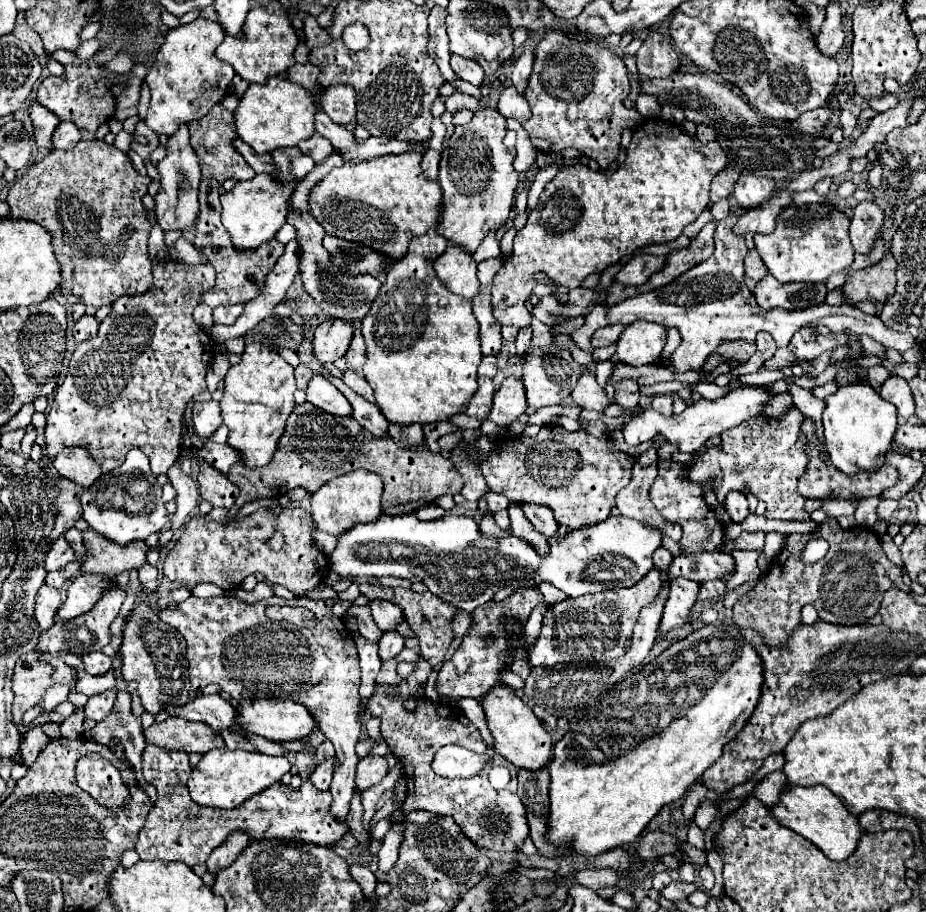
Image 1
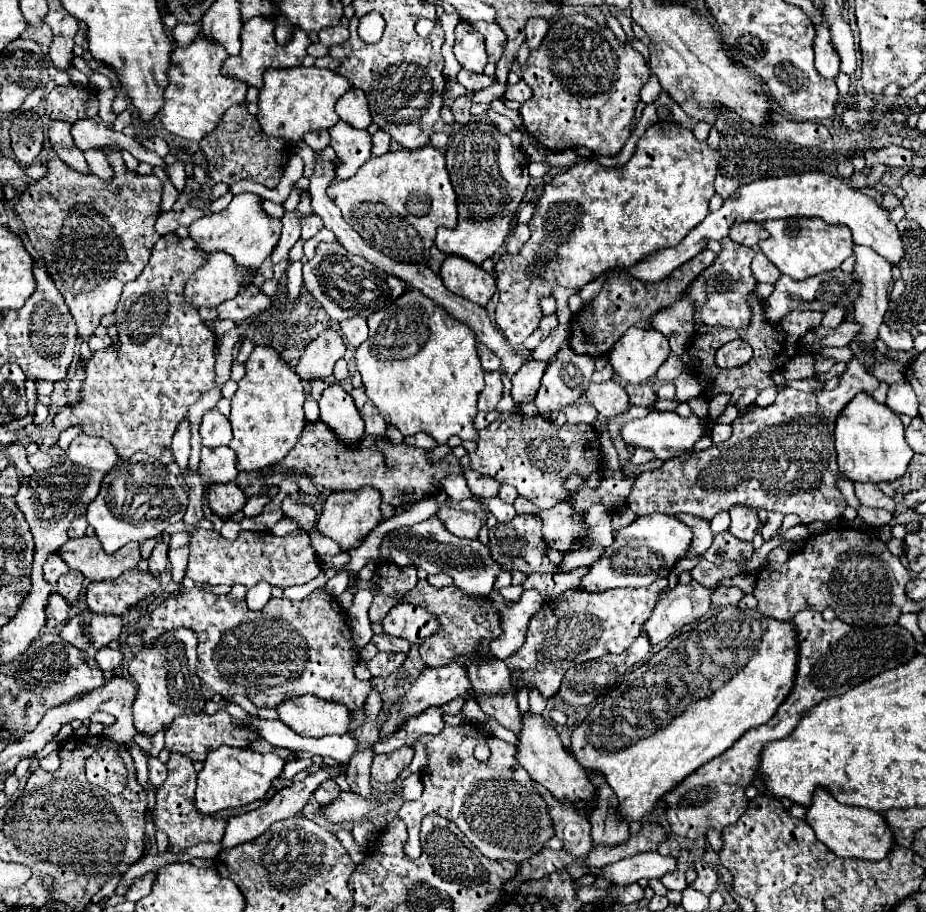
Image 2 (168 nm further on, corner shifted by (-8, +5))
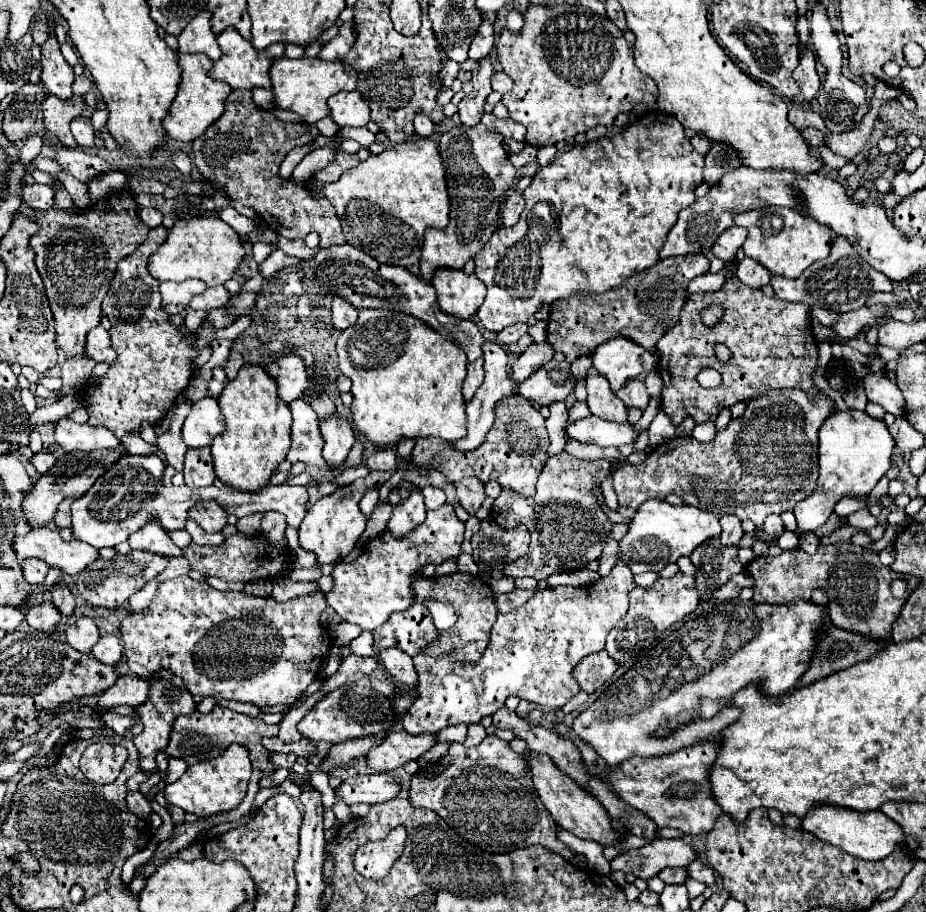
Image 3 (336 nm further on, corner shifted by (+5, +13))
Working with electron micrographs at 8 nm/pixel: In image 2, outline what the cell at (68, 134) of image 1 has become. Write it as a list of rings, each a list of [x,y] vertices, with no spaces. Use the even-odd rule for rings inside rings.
[[[78,120],[72,126],[72,136],[80,150],[90,150],[90,148],[106,150],[106,148],[116,146],[116,148],[128,150],[138,162],[148,162],[150,166],[160,166],[160,162],[164,162],[164,158],[146,150],[134,138],[128,138],[122,132],[114,132],[112,128],[104,126],[102,122],[96,122],[96,120]]]

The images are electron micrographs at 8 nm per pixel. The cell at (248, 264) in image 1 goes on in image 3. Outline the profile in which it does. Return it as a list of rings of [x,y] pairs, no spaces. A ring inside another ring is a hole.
[[[185,280],[185,282],[161,282],[159,286],[163,306],[167,308],[169,314],[179,314],[193,296],[203,294],[207,290],[207,284],[203,280]]]

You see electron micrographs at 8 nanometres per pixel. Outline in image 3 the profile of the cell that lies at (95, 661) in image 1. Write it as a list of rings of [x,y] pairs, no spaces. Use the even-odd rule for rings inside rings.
[[[113,634],[103,636],[93,646],[93,650],[91,650],[91,656],[97,658],[99,662],[103,662],[103,664],[115,664],[115,662],[119,662],[121,660],[121,654],[123,654],[123,646],[121,646],[119,638],[113,636]]]

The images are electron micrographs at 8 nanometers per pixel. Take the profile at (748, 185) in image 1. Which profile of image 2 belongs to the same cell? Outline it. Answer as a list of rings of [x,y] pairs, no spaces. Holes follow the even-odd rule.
[[[810,172],[810,174],[796,174],[796,176],[782,176],[782,178],[766,178],[758,180],[746,186],[738,188],[738,196],[730,196],[724,200],[722,208],[716,212],[710,212],[694,230],[688,232],[688,236],[672,248],[660,250],[652,254],[648,260],[642,260],[640,264],[630,268],[630,274],[644,282],[660,282],[666,278],[672,270],[706,250],[706,244],[710,240],[718,240],[728,236],[732,224],[736,222],[764,222],[770,218],[792,218],[792,216],[808,216],[808,218],[822,218],[826,224],[844,224],[852,232],[854,244],[864,244],[872,250],[876,250],[882,258],[888,260],[890,266],[898,268],[904,260],[904,244],[902,236],[896,228],[896,224],[888,218],[888,212],[872,198],[862,194],[860,190],[854,190],[846,182],[842,182],[836,176],[824,174],[824,172]]]

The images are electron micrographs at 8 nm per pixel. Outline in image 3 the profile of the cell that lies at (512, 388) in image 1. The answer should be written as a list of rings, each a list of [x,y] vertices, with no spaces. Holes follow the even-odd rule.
[[[541,342],[541,344],[531,344],[523,354],[519,354],[517,362],[511,368],[511,378],[521,384],[523,380],[527,380],[535,370],[539,370],[539,366],[543,366],[545,362],[549,362],[553,358],[555,350],[551,348],[551,344]]]

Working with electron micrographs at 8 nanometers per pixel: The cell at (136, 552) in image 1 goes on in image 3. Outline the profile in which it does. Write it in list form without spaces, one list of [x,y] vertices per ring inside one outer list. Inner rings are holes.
[[[39,528],[27,532],[25,536],[15,536],[15,552],[19,560],[41,558],[71,578],[81,574],[91,562],[99,558],[99,550],[87,542],[65,542],[57,528]]]

